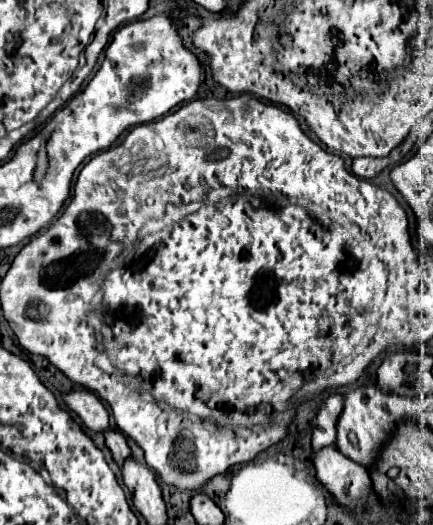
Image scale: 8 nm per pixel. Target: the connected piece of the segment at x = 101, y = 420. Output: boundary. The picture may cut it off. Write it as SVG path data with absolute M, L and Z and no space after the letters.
M82 388L82 390L68 392L62 396L62 400L72 412L76 412L82 418L86 428L94 432L104 432L104 428L108 428L108 412L100 402L100 398L90 390Z

